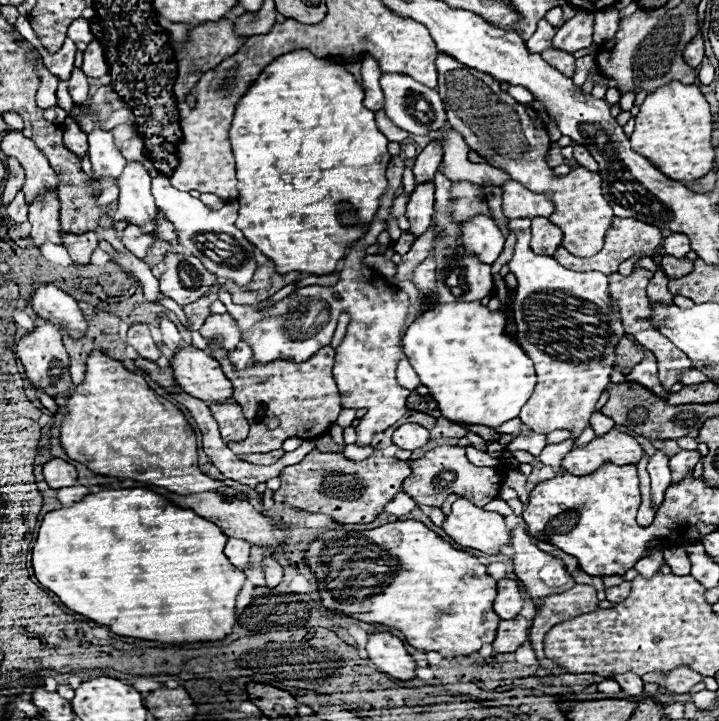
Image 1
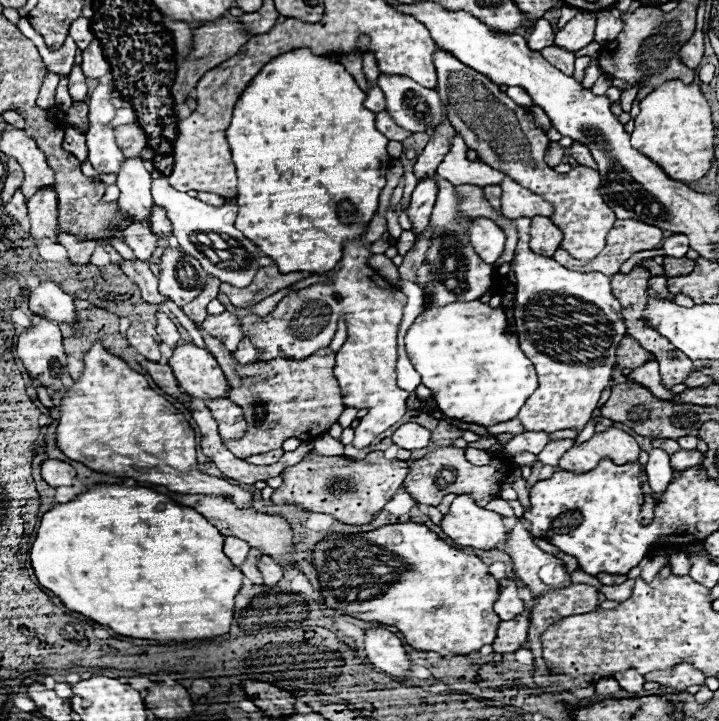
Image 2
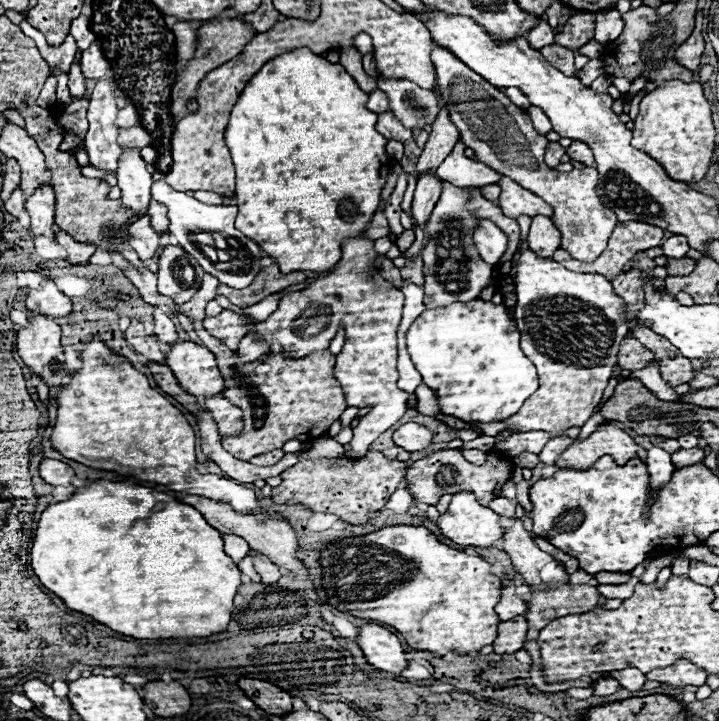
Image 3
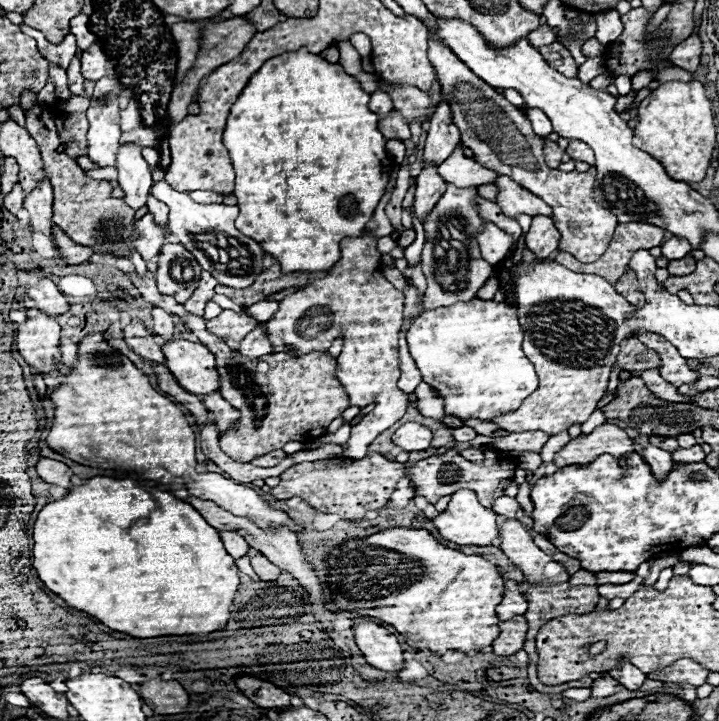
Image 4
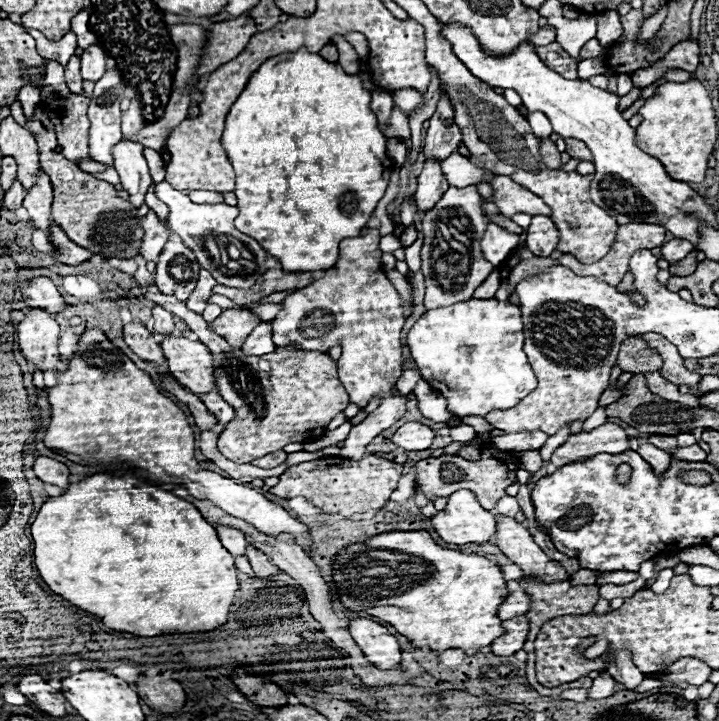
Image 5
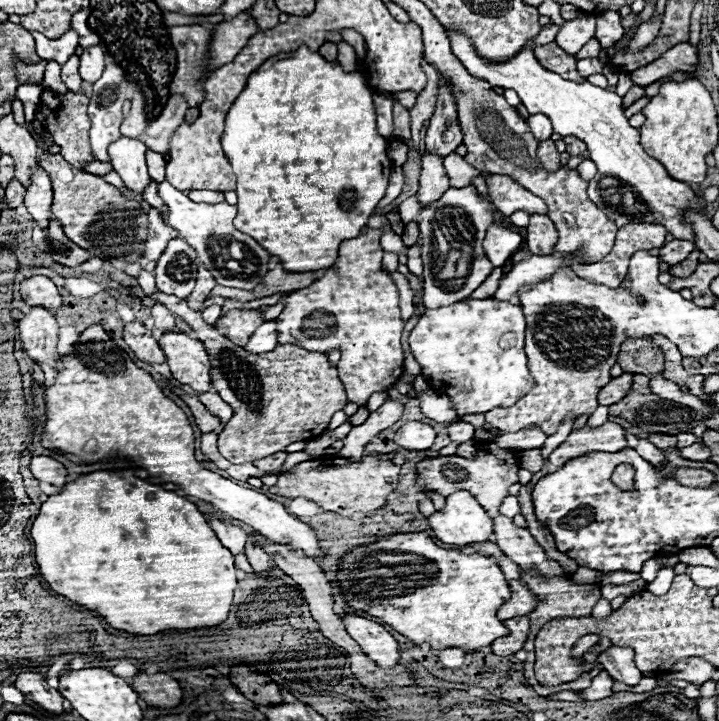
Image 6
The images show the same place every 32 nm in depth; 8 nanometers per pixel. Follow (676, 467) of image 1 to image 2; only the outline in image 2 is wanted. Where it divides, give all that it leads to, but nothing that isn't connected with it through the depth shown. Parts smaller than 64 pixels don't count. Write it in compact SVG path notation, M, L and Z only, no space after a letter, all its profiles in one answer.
M680 450L680 452L670 456L670 466L674 470L674 476L678 472L684 472L686 468L692 468L692 466L700 464L700 462L702 462L702 454L698 450Z

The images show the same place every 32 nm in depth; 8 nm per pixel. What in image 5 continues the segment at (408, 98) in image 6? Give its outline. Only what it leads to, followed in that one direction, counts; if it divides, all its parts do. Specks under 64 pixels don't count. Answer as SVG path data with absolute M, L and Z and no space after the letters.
M414 88L394 90L392 92L392 98L394 98L394 106L402 108L402 112L406 116L412 116L424 104L424 94L418 92L418 90L414 90Z

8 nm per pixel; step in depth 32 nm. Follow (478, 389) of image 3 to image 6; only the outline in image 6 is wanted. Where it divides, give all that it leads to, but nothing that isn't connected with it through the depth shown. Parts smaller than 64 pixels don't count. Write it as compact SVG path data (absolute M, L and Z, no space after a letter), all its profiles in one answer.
M484 298L426 310L412 328L408 344L426 382L450 398L458 416L484 414L516 404L534 386L524 354L524 330L520 306Z

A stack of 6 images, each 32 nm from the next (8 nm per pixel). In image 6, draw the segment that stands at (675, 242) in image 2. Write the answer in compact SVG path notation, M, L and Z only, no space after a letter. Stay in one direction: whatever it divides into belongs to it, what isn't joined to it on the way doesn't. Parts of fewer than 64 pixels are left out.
M672 240L672 242L666 242L662 248L660 248L660 260L662 262L668 262L670 266L686 260L686 256L694 250L696 246L690 242L690 240Z

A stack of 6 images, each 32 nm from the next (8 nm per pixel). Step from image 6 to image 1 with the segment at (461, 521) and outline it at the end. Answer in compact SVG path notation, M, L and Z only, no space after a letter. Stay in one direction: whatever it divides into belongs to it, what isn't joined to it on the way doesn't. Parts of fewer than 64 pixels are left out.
M458 498L452 504L452 512L448 514L448 518L442 524L442 528L460 546L476 548L476 550L486 552L486 554L500 554L502 546L510 544L510 528L504 524L504 516L500 516L496 512L482 510L482 508L474 506L472 502L468 502L466 498Z

